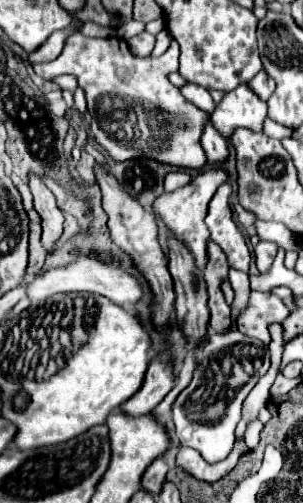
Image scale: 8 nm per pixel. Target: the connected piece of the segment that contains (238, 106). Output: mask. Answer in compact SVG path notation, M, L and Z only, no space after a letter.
M243 84L223 96L223 100L211 112L211 122L221 132L221 136L229 140L235 128L261 130L265 116L267 104L257 98L253 90L249 90L249 84Z

